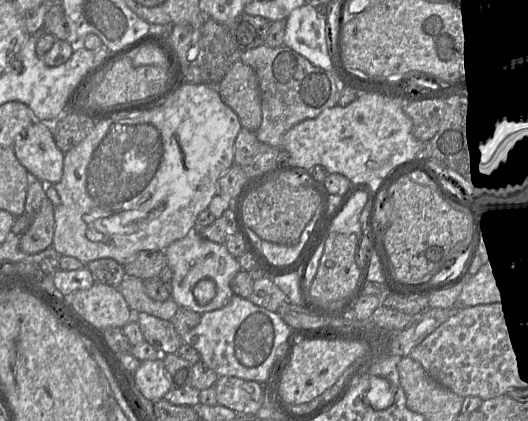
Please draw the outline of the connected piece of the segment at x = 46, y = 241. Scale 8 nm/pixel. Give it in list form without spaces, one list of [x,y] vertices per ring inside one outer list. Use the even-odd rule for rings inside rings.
[[[49,199],[42,202],[27,232],[20,239],[20,249],[36,254],[52,246],[55,231],[54,205]]]

